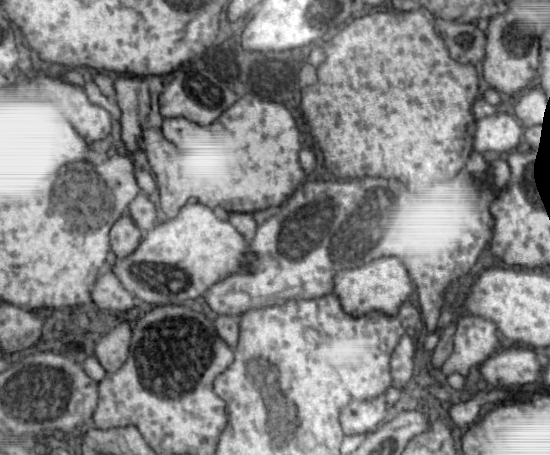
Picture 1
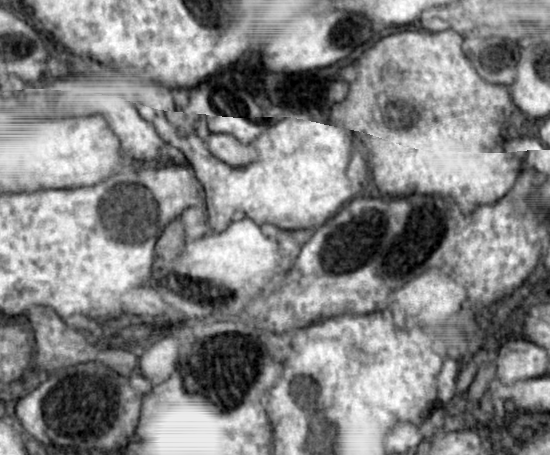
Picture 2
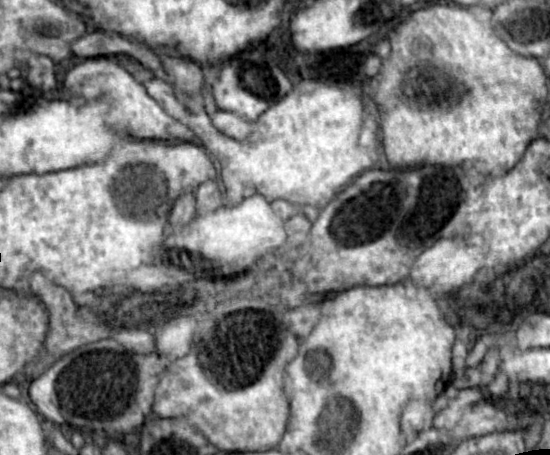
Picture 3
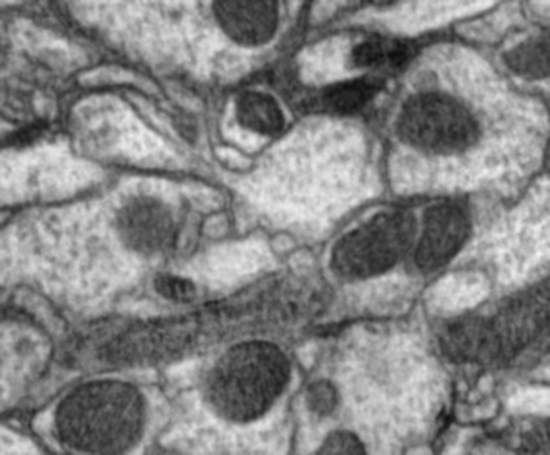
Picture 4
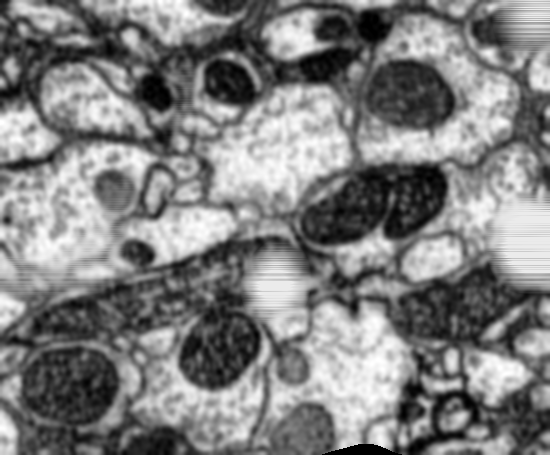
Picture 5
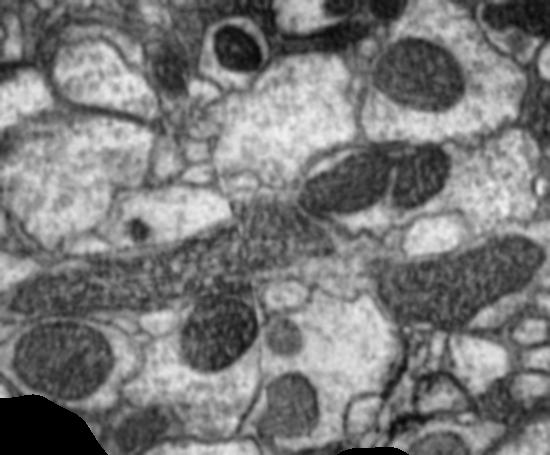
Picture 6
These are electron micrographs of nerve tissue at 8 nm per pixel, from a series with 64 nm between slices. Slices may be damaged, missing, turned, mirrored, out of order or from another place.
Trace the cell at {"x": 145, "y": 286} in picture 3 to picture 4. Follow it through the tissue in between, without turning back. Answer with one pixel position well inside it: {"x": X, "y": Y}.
{"x": 135, "y": 311}

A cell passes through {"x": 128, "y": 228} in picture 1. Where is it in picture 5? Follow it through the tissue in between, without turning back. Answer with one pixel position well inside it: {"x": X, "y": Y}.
{"x": 161, "y": 187}

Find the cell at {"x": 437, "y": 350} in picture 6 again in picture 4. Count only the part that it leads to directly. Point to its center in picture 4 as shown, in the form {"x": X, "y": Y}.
{"x": 487, "y": 381}

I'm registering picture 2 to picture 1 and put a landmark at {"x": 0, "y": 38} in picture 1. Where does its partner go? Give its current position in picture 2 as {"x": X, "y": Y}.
{"x": 28, "y": 48}

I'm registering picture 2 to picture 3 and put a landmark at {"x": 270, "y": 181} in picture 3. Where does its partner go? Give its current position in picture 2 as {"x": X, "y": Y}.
{"x": 259, "y": 205}

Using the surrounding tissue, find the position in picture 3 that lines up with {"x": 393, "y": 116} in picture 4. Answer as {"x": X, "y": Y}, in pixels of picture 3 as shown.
{"x": 389, "y": 82}

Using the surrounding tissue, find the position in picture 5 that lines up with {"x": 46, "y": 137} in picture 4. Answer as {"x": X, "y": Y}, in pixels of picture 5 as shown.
{"x": 16, "y": 104}

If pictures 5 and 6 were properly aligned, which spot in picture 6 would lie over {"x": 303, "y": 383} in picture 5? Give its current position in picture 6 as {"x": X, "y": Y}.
{"x": 289, "y": 354}

